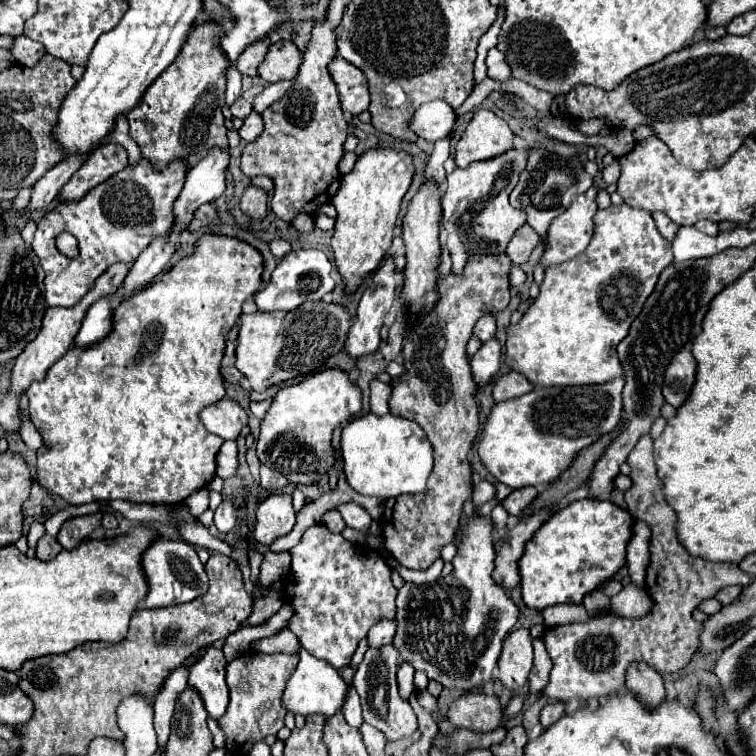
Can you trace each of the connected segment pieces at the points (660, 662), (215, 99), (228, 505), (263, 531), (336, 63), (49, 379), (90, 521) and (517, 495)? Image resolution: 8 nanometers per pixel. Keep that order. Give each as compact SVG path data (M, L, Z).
M643 436L637 442L637 446L633 448L633 452L627 458L627 464L633 468L631 470L633 486L625 492L627 510L633 518L647 522L651 532L653 532L653 538L651 538L651 564L647 568L647 582L645 584L647 584L647 592L653 598L655 606L645 618L639 618L639 620L627 620L627 618L619 618L619 616L613 616L613 614L605 612L605 614L599 614L599 616L593 616L585 624L565 624L565 626L549 628L543 638L545 638L547 652L553 660L553 670L549 674L549 684L543 690L543 694L551 700L569 702L575 696L581 696L585 700L587 698L607 698L609 694L613 694L613 692L617 692L619 688L625 686L625 670L633 660L647 662L647 664L655 666L659 672L677 672L677 670L681 670L691 660L691 656L697 652L699 632L703 628L701 622L691 618L691 612L705 598L713 598L721 588L731 586L731 584L747 586L751 582L749 574L739 570L737 564L709 562L709 560L703 560L703 558L693 558L693 556L689 556L687 548L681 546L681 542L677 540L677 532L675 532L677 516L675 516L675 510L667 504L667 500L663 496L663 482L657 476L655 458L653 458L653 440L649 436Z
M203 22L191 32L183 52L175 64L147 88L139 106L127 112L129 134L141 148L141 156L159 172L173 160L187 160L193 152L207 152L211 148L229 148L227 128L221 106L225 104L225 68L227 56L221 52L219 34L223 30L213 22Z
M223 498L219 508L215 510L215 526L219 532L227 534L237 522L237 508L233 504L233 498Z
M271 494L257 504L253 536L263 546L271 546L277 538L289 534L295 526L295 512L289 494Z
M337 56L329 64L329 74L339 90L339 100L345 112L359 116L361 112L369 108L367 80L365 80L365 74L357 66Z
M203 234L195 242L193 254L181 258L171 270L167 270L163 276L155 278L147 288L137 292L135 296L129 296L127 300L121 300L121 304L113 312L113 328L111 332L91 344L91 346L73 346L63 358L59 358L49 370L45 380L35 382L27 388L29 396L29 416L43 436L43 446L37 450L37 482L47 488L49 492L61 496L67 504L79 506L87 502L97 500L131 500L131 502L145 502L145 504L179 504L185 498L189 498L193 492L205 488L215 478L217 468L217 452L223 444L223 438L211 434L201 424L201 410L219 402L225 398L225 386L223 386L223 374L221 374L221 360L225 354L225 338L227 332L237 324L241 316L241 306L249 296L255 296L261 286L261 274L263 274L263 256L257 248L251 244L223 236L223 234Z
M93 514L93 516L79 516L79 518L69 518L59 534L57 534L57 540L63 548L71 550L71 548L77 548L97 526L101 524L101 514Z
M519 488L519 490L513 490L501 504L511 516L521 516L523 508L527 508L527 504L535 500L535 496L537 496L537 488Z

